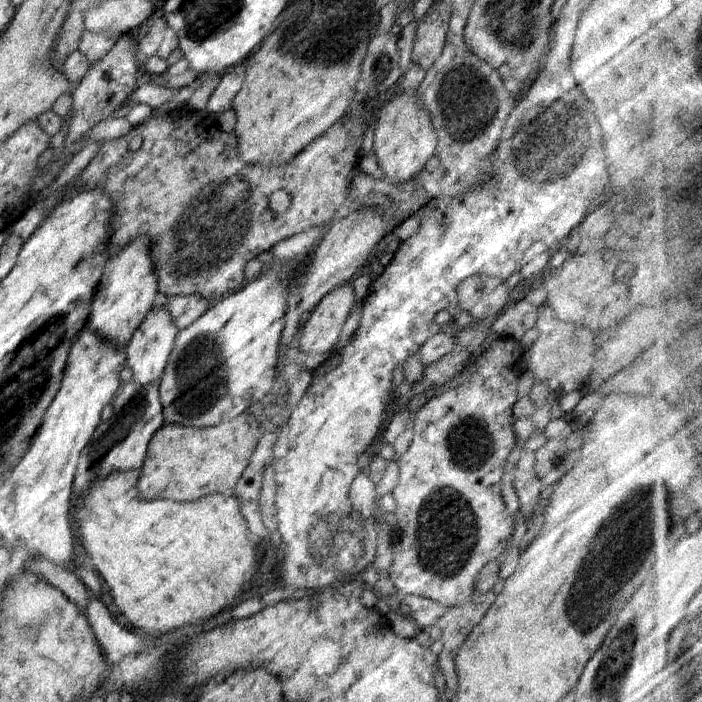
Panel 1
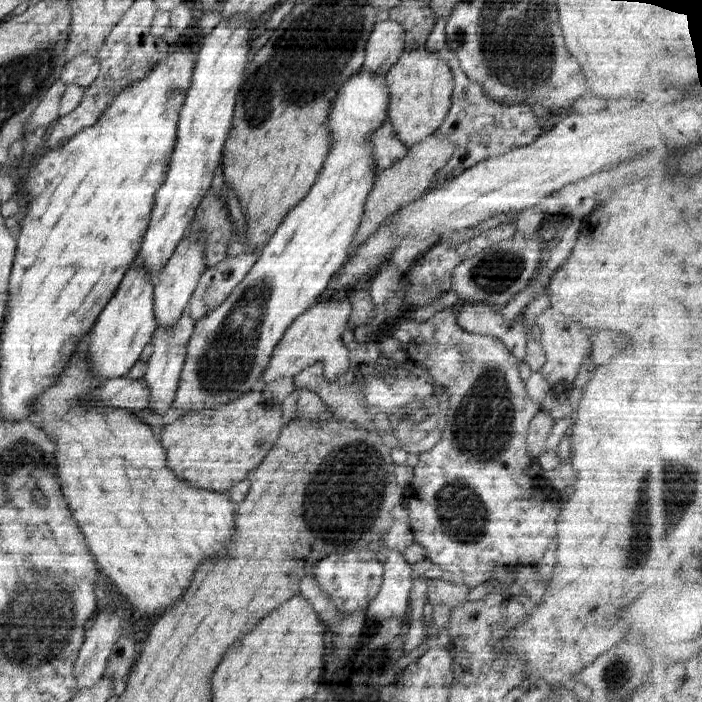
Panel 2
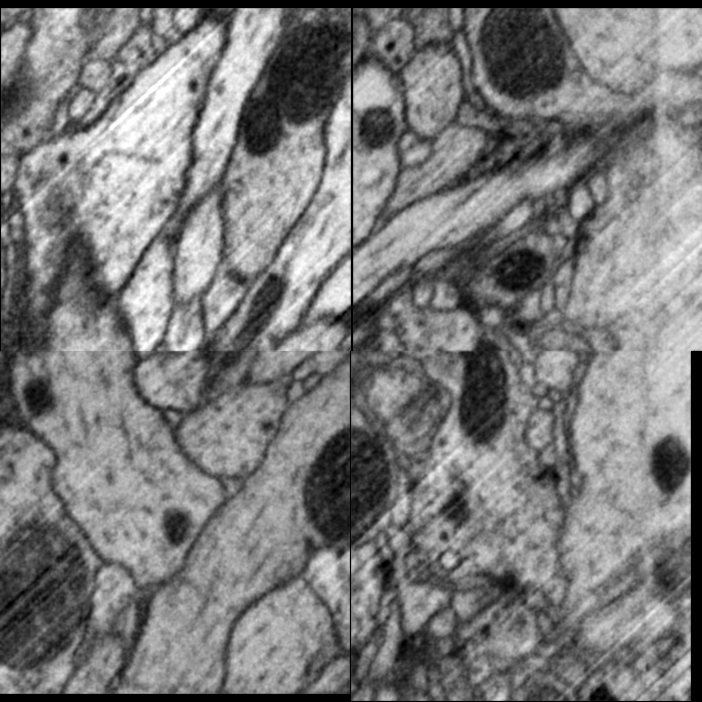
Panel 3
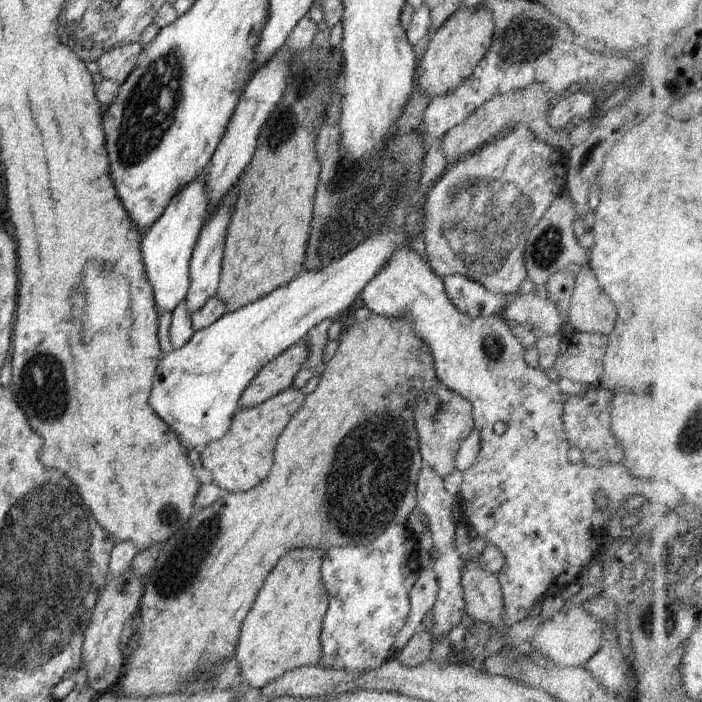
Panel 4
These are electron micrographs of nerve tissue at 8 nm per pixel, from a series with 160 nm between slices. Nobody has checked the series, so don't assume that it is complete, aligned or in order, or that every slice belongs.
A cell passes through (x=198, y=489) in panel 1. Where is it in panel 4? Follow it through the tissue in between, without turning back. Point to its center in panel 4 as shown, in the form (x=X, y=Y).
(x=239, y=462)

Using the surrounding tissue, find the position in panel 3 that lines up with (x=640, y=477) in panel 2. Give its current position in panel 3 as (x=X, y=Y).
(x=628, y=476)

